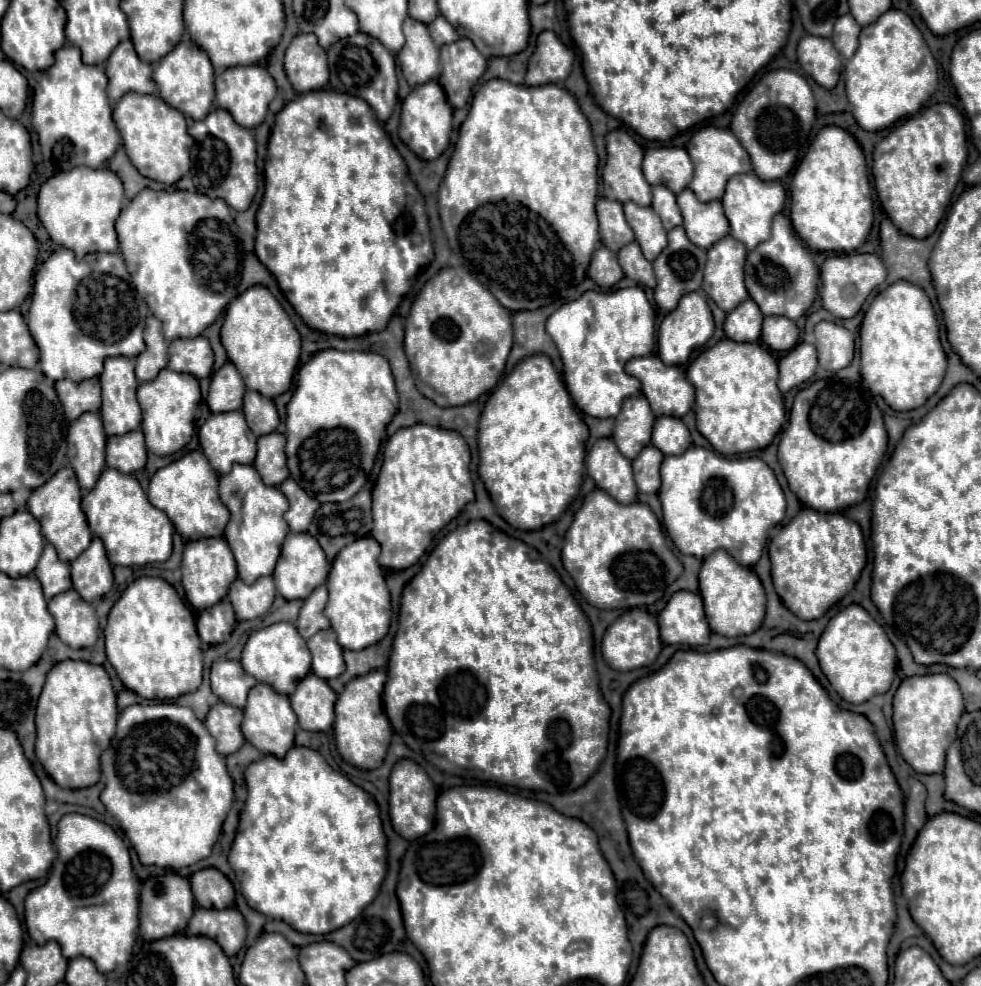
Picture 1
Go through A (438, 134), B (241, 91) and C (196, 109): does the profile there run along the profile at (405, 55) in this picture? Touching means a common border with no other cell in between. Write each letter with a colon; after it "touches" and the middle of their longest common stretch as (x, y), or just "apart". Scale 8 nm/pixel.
A: touches (423, 83)
B: apart
C: apart

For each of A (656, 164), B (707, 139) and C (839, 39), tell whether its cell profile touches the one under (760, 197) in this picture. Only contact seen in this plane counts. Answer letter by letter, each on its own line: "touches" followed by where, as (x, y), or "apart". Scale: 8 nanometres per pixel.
A: apart
B: touches (729, 179)
C: apart

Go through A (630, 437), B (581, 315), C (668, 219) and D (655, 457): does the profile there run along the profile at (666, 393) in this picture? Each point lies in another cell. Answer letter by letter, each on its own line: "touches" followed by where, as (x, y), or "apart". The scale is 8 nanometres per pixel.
A: touches (648, 403)
B: touches (633, 375)
C: apart
D: apart

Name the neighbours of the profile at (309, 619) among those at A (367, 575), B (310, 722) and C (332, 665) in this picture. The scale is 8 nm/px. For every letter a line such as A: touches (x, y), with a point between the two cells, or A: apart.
A: touches (325, 605)
B: apart
C: touches (316, 632)

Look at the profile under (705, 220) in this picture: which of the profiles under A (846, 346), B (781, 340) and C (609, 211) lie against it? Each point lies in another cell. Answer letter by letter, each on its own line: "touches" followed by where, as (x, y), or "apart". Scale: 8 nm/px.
A: apart
B: apart
C: apart

